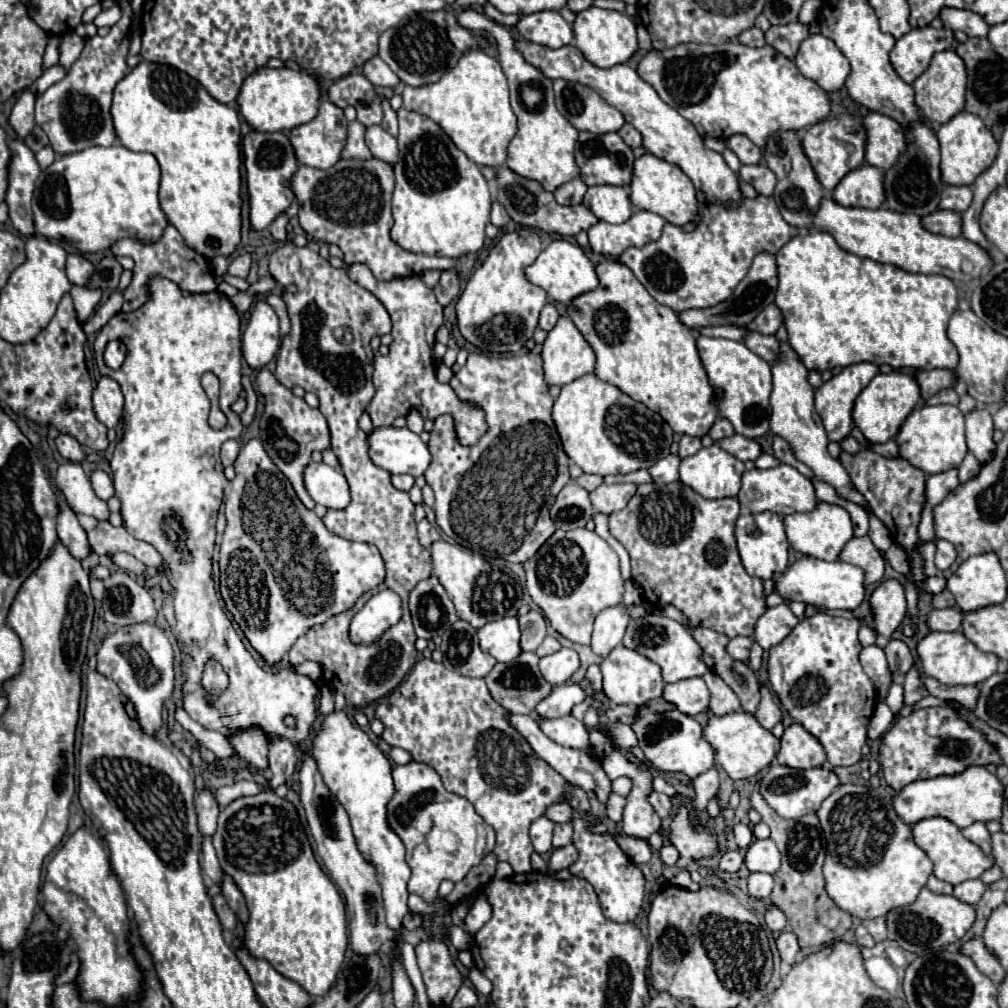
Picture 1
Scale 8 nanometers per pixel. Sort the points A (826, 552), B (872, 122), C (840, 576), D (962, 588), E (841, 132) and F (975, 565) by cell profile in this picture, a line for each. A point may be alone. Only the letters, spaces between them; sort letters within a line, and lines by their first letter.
A
B
C
D F
E

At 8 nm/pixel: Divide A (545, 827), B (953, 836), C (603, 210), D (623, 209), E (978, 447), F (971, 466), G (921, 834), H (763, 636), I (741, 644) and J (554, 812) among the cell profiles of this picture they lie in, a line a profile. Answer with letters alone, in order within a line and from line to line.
A
B G
C D
E
F
H
I
J

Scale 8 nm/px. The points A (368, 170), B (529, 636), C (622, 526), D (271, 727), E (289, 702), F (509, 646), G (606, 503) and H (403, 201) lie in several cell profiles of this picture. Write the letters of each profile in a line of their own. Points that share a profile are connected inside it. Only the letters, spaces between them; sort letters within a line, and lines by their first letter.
A
B
C
D E
F
G
H

